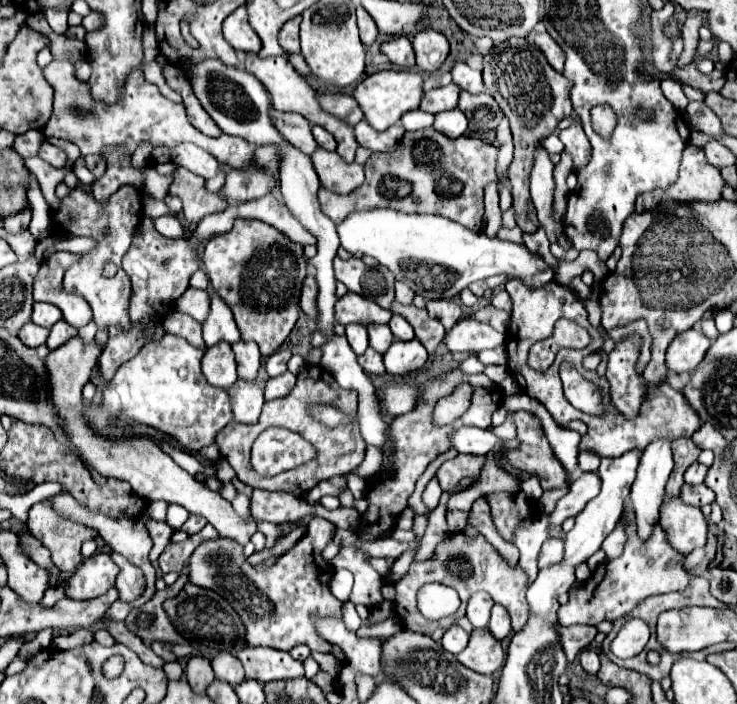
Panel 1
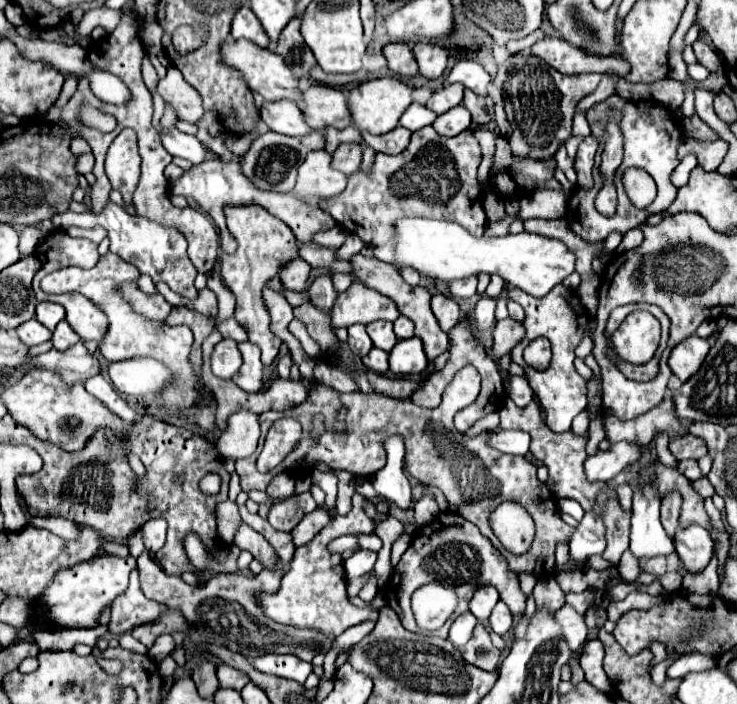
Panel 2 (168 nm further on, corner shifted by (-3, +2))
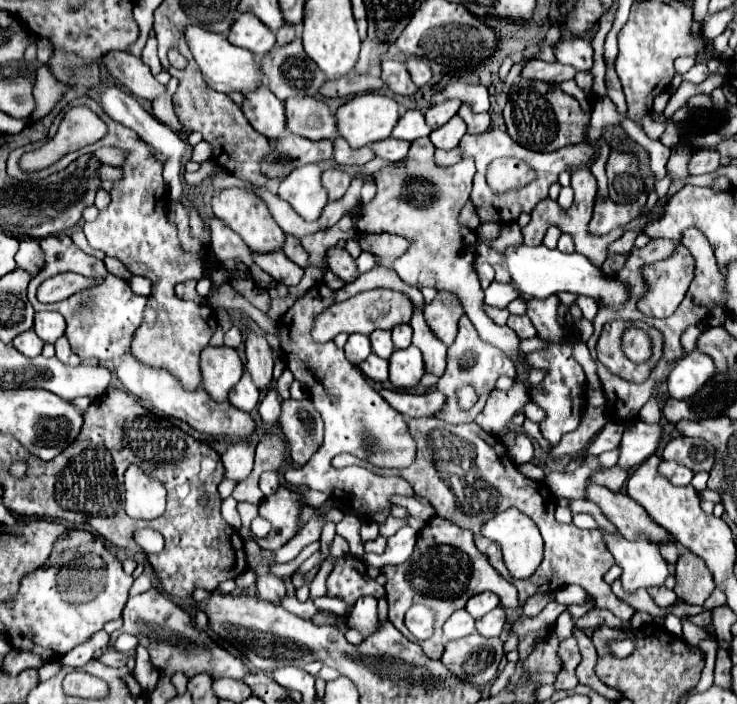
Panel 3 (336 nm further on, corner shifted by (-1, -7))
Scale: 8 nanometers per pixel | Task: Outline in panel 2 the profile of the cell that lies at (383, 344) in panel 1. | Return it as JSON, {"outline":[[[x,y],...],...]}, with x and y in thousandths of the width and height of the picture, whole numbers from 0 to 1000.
{"outline":[[[510,455],[510,457],[502,457],[497,463],[497,469],[499,469],[507,491],[513,491],[513,494],[518,494],[524,500],[529,500],[535,494],[535,489],[540,486],[540,480],[537,480],[537,474],[532,469],[532,457]]]}

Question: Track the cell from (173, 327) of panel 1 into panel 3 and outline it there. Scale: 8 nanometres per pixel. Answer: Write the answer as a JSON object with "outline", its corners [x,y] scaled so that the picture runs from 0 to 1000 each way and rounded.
{"outline":[[[106,141],[103,146],[119,149],[122,155],[133,158],[133,163],[138,163],[138,172],[147,178],[144,195],[130,200],[128,206],[119,206],[109,214],[87,220],[79,232],[73,232],[71,237],[57,240],[52,246],[27,243],[24,226],[35,217],[35,207],[23,210],[11,223],[11,249],[19,254],[35,254],[35,251],[60,254],[76,243],[84,243],[92,232],[106,226],[109,220],[128,217],[133,209],[141,209],[141,206],[157,206],[157,209],[174,214],[174,226],[166,237],[168,254],[155,260],[155,266],[149,271],[152,288],[147,291],[147,297],[136,300],[130,314],[114,317],[111,325],[114,325],[114,334],[117,334],[122,351],[136,354],[144,362],[163,368],[179,391],[193,391],[206,399],[206,416],[201,419],[195,459],[190,462],[190,467],[185,467],[182,482],[179,482],[179,499],[176,499],[179,507],[185,507],[187,513],[193,513],[204,521],[228,524],[233,533],[239,533],[239,538],[250,547],[250,553],[266,555],[274,541],[271,521],[269,521],[271,499],[277,493],[282,493],[282,487],[296,464],[296,453],[293,453],[290,439],[277,439],[271,430],[250,428],[250,425],[239,422],[239,416],[236,416],[236,405],[242,399],[271,396],[277,388],[274,388],[271,368],[247,357],[242,334],[239,334],[239,322],[228,314],[228,305],[225,305],[228,280],[225,280],[223,254],[220,254],[220,234],[212,226],[206,226],[206,220],[201,217],[201,209],[190,200],[190,195],[185,195],[185,189],[179,189],[179,183],[163,178],[160,172],[141,166],[133,146],[128,146],[125,141]]]}

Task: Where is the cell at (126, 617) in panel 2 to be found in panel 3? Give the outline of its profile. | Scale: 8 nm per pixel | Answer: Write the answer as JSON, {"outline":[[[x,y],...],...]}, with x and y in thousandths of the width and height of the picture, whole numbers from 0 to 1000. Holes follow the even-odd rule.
{"outline":[[[212,837],[176,848],[166,868],[166,879],[168,879],[168,888],[163,896],[149,902],[149,913],[155,913],[155,908],[163,899],[179,899],[185,905],[204,905],[204,911],[209,911],[209,919],[198,919],[198,922],[206,933],[206,945],[212,945],[212,950],[225,962],[233,962],[236,956],[250,956],[258,964],[269,956],[280,956],[288,964],[301,964],[301,962],[328,964],[336,956],[342,956],[328,936],[312,930],[307,922],[290,913],[280,896],[269,893],[261,885],[258,871],[252,871],[247,862],[233,857],[228,848],[223,848]],[[228,899],[231,899],[231,908],[228,908]]]}

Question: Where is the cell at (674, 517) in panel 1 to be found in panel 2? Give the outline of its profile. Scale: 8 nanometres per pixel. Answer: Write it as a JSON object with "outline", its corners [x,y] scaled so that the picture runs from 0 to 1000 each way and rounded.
{"outline":[[[947,744],[920,750],[915,759],[915,776],[934,813],[953,813],[969,787],[963,756]]]}

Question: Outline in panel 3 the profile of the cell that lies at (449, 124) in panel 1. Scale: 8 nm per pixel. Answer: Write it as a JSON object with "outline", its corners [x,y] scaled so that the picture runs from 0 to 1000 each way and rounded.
{"outline":[[[619,163],[619,166],[613,166],[613,172],[608,172],[602,180],[586,186],[586,189],[583,189],[583,200],[589,203],[589,209],[611,214],[611,212],[621,209],[624,197],[627,197],[630,192],[632,192],[632,175]]]}

